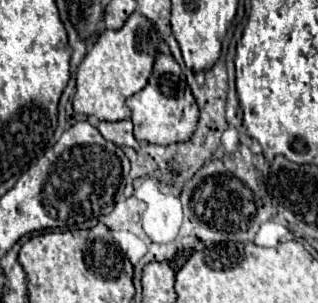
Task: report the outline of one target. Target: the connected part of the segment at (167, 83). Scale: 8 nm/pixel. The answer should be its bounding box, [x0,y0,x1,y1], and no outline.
[126,54,198,144]

